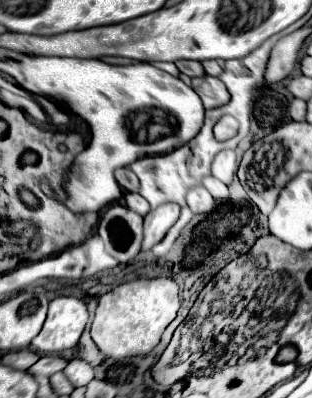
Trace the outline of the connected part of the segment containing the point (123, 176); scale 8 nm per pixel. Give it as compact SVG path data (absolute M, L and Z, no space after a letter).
M129 168L115 170L115 178L117 178L119 186L123 186L127 192L137 192L139 190L139 180L137 180L137 176Z

